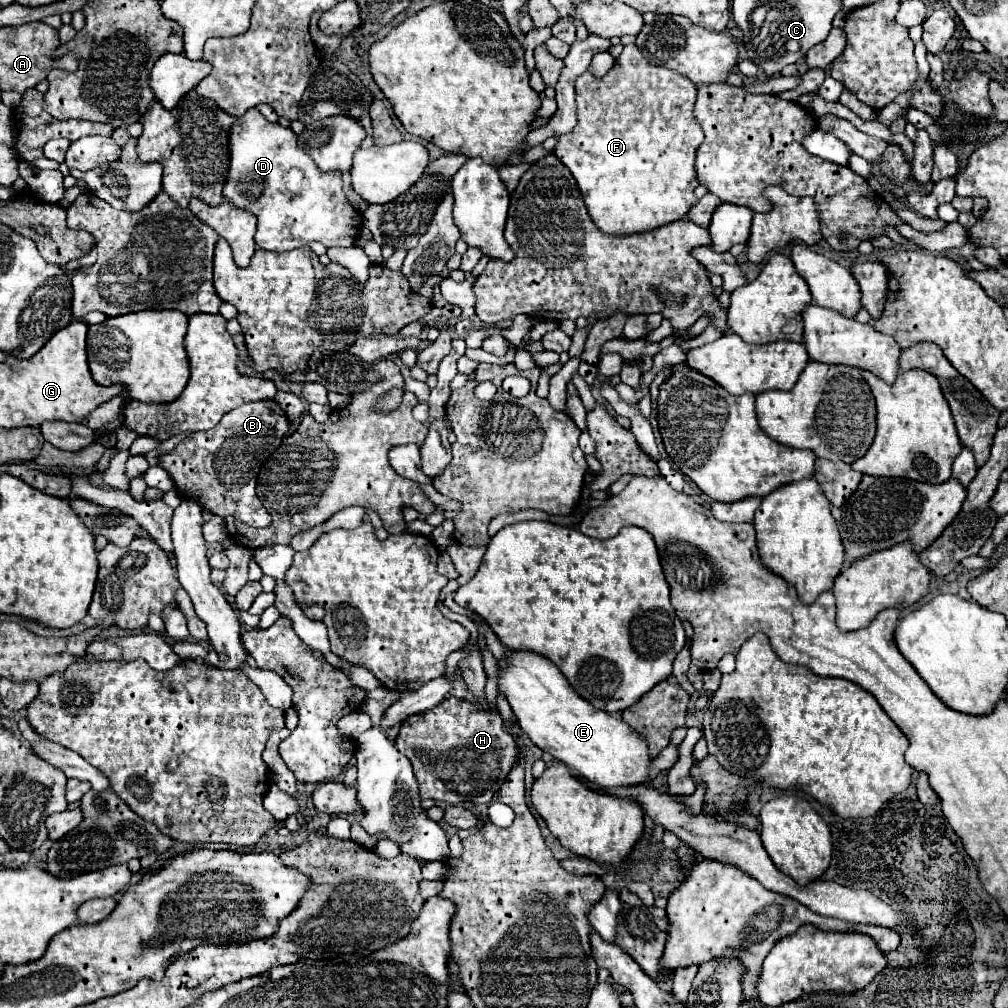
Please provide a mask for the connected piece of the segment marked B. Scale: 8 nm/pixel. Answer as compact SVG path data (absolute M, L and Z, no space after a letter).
M253 401L229 411L213 431L193 433L191 439L179 443L171 453L159 455L159 467L163 467L171 475L179 495L195 499L203 509L221 517L231 515L249 527L267 527L271 523L271 515L261 505L255 493L257 473L263 467L265 459L281 445L281 439L287 433L287 429L289 429L289 419L275 401Z

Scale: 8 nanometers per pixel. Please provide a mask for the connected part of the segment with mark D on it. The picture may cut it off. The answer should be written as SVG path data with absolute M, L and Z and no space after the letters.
M249 109L245 115L237 117L229 133L229 151L231 165L227 183L223 187L225 199L233 205L243 207L257 215L257 233L255 241L259 249L267 251L291 251L313 241L323 243L325 247L351 247L361 231L363 217L357 213L343 193L343 177L339 171L323 173L313 163L313 159L297 147L297 135L289 127L267 121L257 109Z

